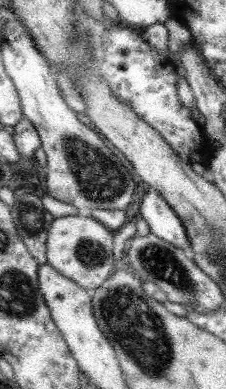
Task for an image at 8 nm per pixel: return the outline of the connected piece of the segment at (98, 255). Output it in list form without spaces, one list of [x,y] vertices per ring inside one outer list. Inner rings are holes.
[[[78,214],[56,217],[47,236],[47,264],[61,276],[68,277],[92,293],[111,277],[110,273],[115,264],[112,254],[114,235],[115,232],[90,216],[83,217]]]

